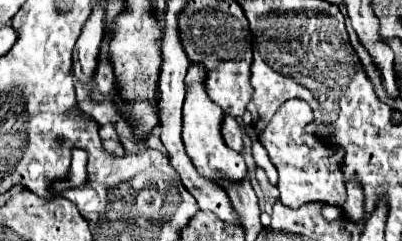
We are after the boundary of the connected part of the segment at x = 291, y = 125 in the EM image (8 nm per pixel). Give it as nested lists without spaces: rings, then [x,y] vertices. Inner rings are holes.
[[[287,100],[277,114],[271,118],[267,128],[259,134],[273,166],[279,172],[277,188],[281,202],[289,208],[299,208],[307,202],[325,202],[331,206],[343,206],[345,202],[345,180],[341,174],[341,150],[333,152],[313,134],[305,134],[303,126],[313,120],[311,108],[303,100]]]

